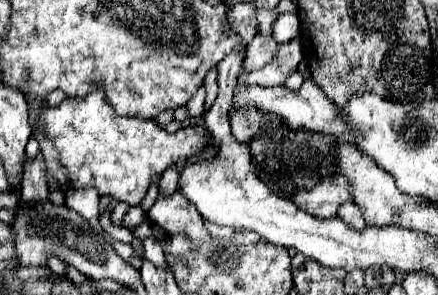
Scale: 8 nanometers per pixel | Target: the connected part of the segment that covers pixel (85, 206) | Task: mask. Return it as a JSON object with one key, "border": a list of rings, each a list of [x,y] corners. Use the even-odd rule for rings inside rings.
{"border":[[[73,188],[67,191],[65,204],[81,214],[86,220],[89,220],[89,224],[91,224],[99,234],[102,234],[103,230],[98,219],[100,198],[95,188]]]}

